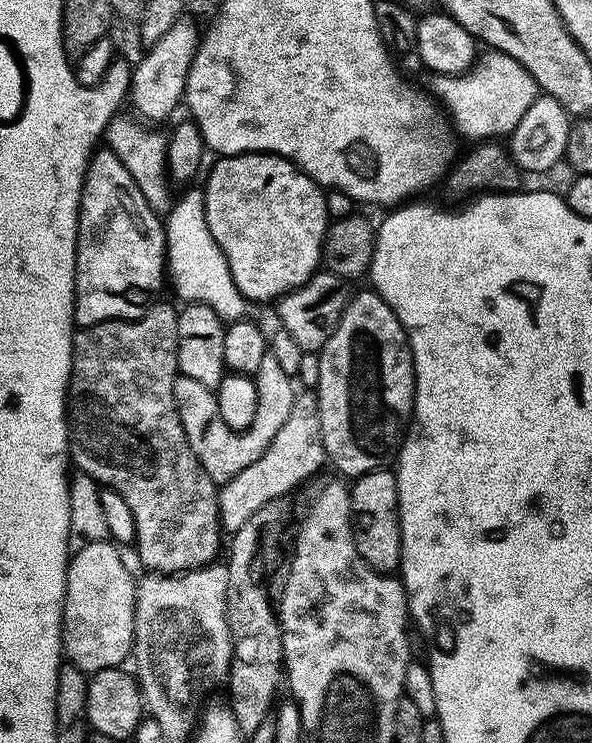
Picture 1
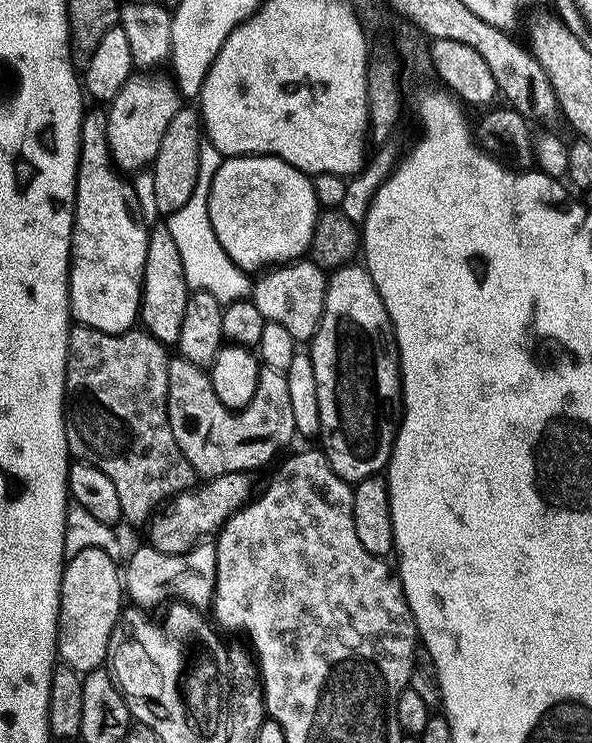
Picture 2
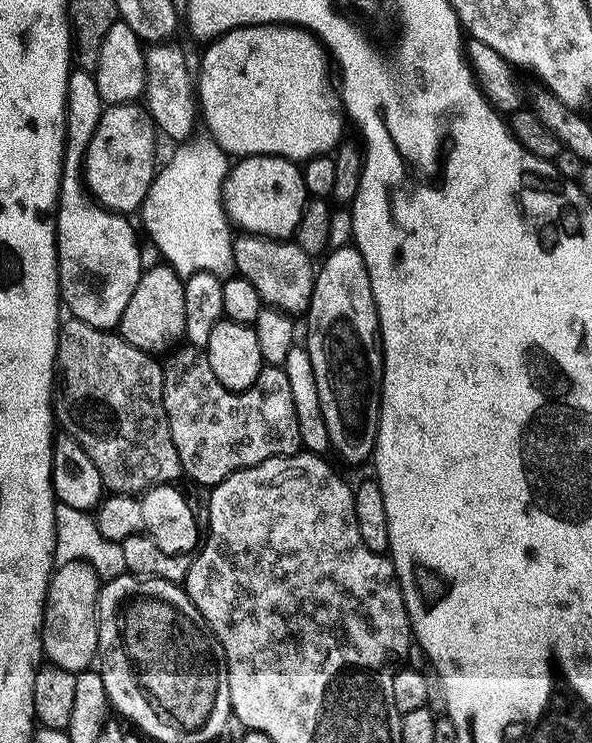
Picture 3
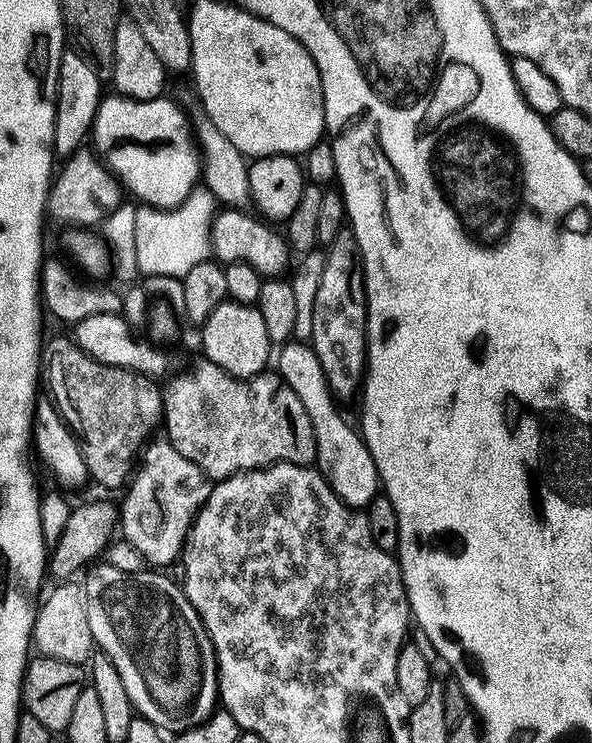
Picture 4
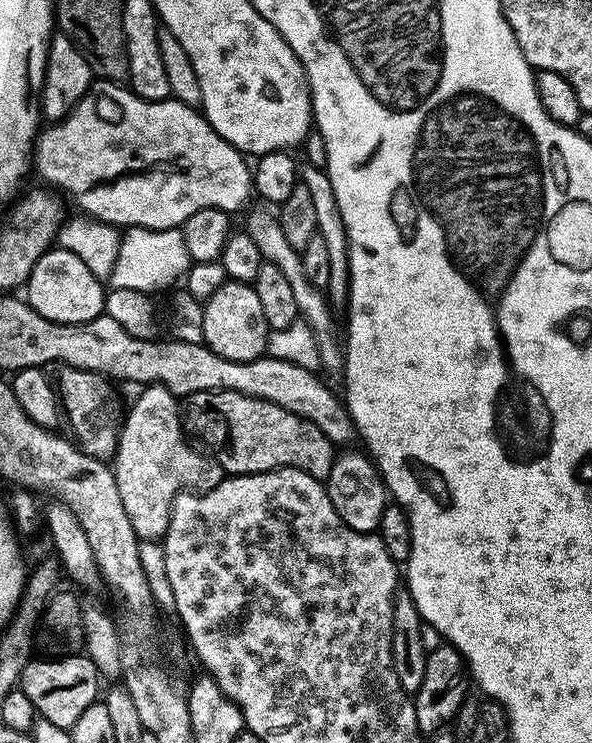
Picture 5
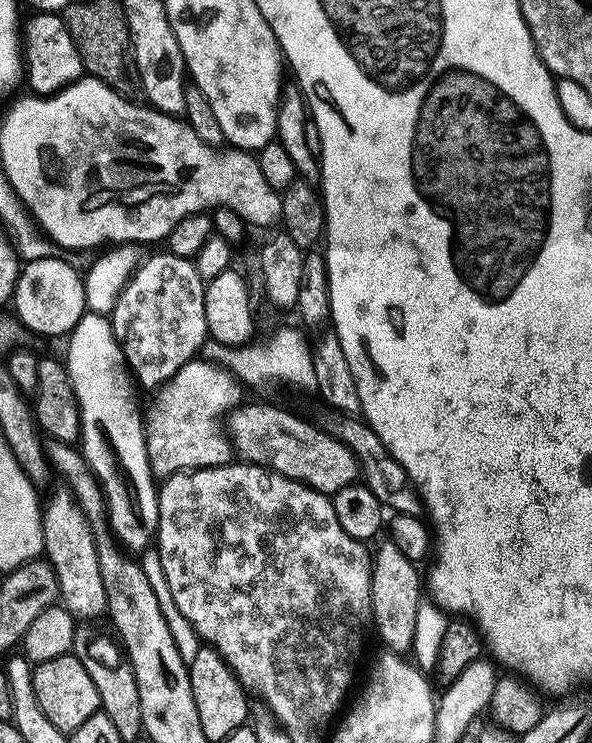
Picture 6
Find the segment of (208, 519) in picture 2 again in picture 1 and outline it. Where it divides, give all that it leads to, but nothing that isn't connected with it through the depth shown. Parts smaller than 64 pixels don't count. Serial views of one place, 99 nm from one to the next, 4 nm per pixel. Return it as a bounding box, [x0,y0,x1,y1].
[220,390,328,534]

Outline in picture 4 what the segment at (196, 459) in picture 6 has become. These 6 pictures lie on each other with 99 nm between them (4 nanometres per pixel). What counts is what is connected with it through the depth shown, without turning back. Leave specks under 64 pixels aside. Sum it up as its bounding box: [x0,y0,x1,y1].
[120,438,215,570]

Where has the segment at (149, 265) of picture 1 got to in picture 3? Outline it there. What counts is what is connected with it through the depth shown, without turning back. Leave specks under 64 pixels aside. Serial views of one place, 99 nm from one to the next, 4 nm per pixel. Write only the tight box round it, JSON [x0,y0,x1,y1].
[56,70,146,333]

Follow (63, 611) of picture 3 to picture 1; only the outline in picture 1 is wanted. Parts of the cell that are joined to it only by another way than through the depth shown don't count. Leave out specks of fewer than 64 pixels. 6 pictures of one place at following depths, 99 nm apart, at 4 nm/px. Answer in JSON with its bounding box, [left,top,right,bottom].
[64,542,137,674]

